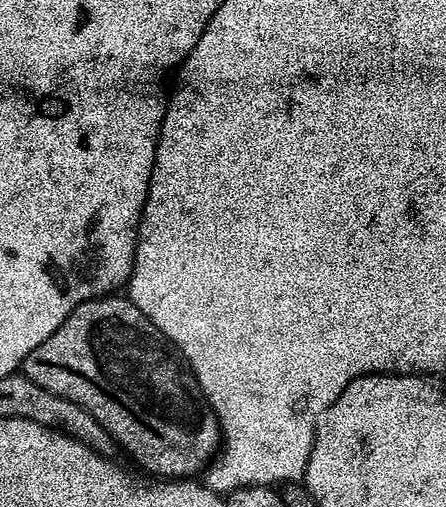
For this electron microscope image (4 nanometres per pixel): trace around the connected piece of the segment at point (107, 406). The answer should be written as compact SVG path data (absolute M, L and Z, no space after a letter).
M126 296L92 297L81 303L41 347L29 351L21 372L37 387L45 387L45 391L61 395L61 399L69 399L69 403L77 403L77 407L89 411L116 446L124 449L141 468L156 473L159 476L156 478L194 478L206 470L221 448L219 420L211 412L195 374L164 333L137 311Z

